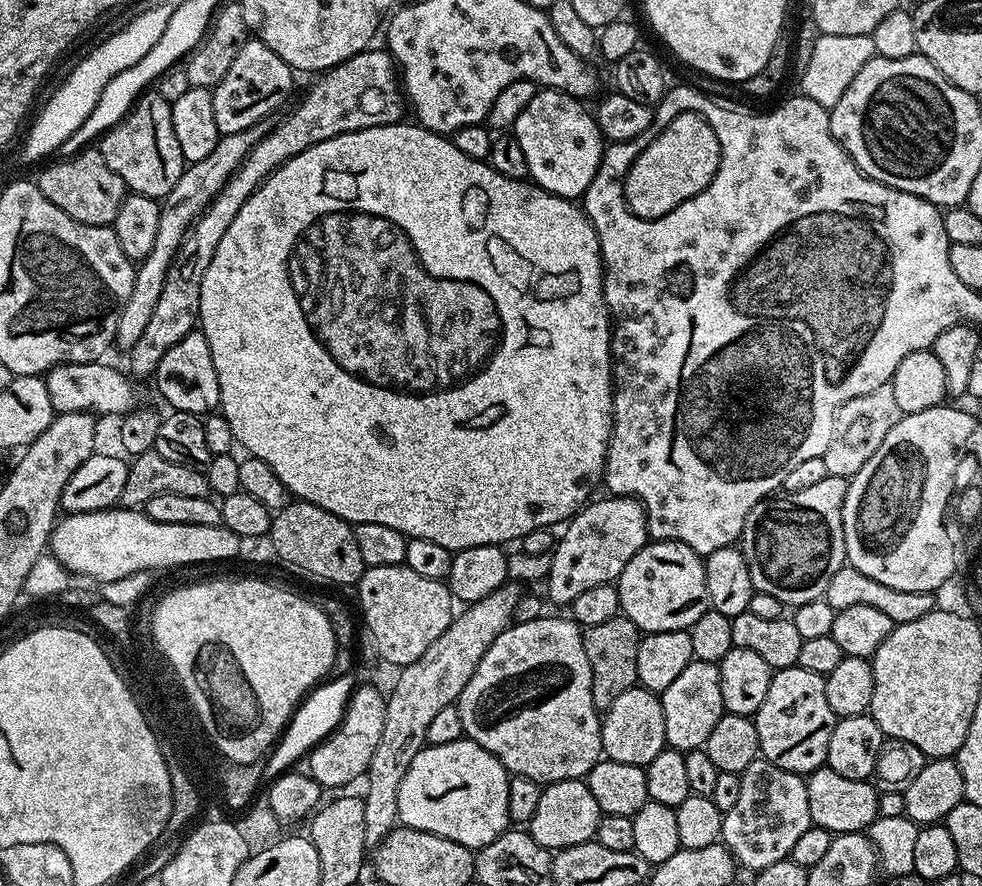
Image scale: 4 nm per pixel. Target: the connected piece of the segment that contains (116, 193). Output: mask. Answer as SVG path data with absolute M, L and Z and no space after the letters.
M89 146L76 153L75 156L57 159L57 164L44 168L40 177L35 177L37 188L58 206L70 218L90 226L111 226L116 221L118 208L122 206L126 189L122 178L106 166L106 158L102 158L99 147Z

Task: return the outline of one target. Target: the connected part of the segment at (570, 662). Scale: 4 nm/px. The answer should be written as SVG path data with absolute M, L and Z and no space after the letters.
M545 614L534 618L534 622L513 623L505 632L498 634L498 638L494 638L492 645L486 650L486 654L482 654L482 662L478 662L478 670L470 674L470 682L466 682L458 701L464 736L478 746L482 746L490 754L494 754L494 758L498 758L498 762L502 762L504 769L511 775L536 780L541 786L547 786L559 780L584 780L588 771L602 758L600 746L602 716L594 706L592 697L592 675L590 674L590 661L586 658L584 634L575 620L567 615L564 616Z

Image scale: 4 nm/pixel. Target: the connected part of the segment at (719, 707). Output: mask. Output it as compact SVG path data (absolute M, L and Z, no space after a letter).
M693 659L666 690L659 693L662 702L662 718L666 718L665 745L677 752L689 752L707 745L714 726L725 716L722 702L722 678L719 664Z

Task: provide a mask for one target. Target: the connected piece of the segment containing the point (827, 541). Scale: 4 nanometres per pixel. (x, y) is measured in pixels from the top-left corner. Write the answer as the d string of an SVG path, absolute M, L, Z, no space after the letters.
M828 475L822 478L822 482L806 486L806 490L773 494L750 510L744 523L742 551L746 566L750 566L750 578L755 591L770 594L785 606L805 604L823 597L826 586L830 586L830 578L834 578L834 573L846 564L842 506L847 489L847 479Z

